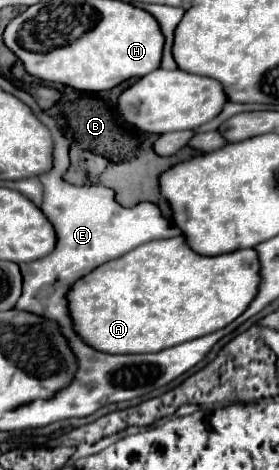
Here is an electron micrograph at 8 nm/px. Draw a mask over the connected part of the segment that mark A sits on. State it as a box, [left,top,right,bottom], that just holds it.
[67,235,261,355]

